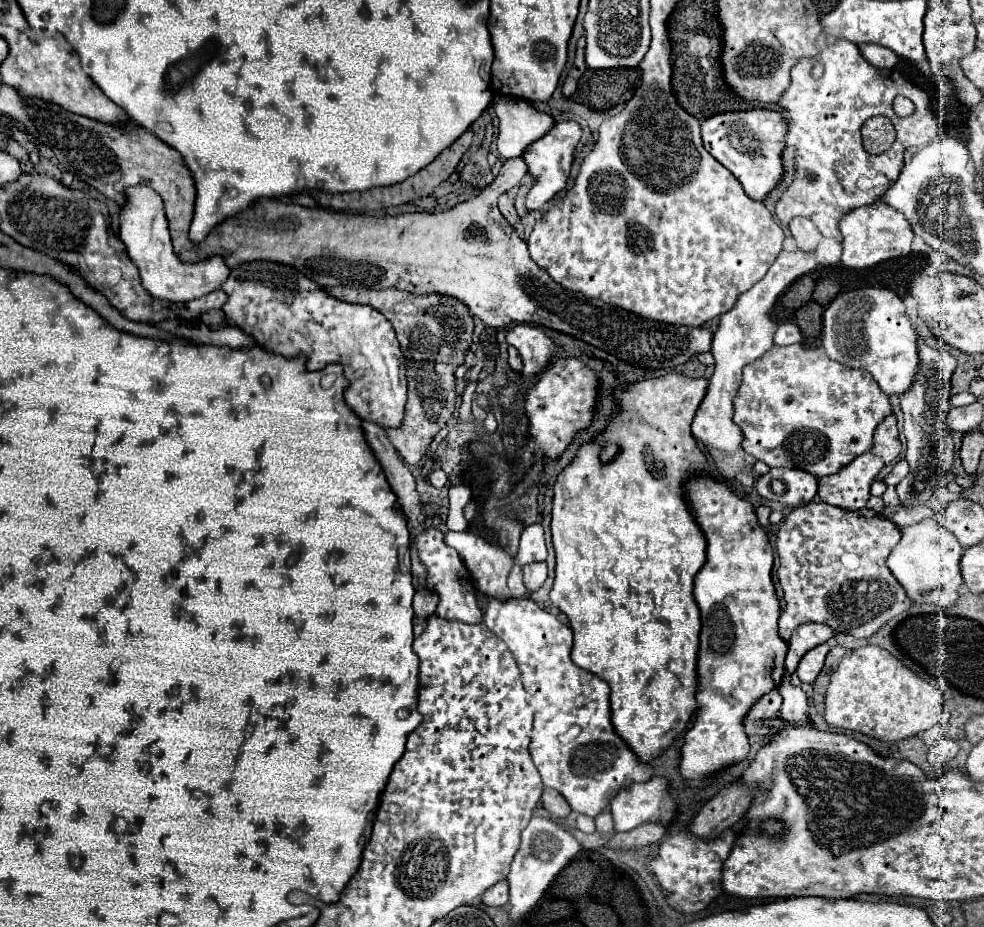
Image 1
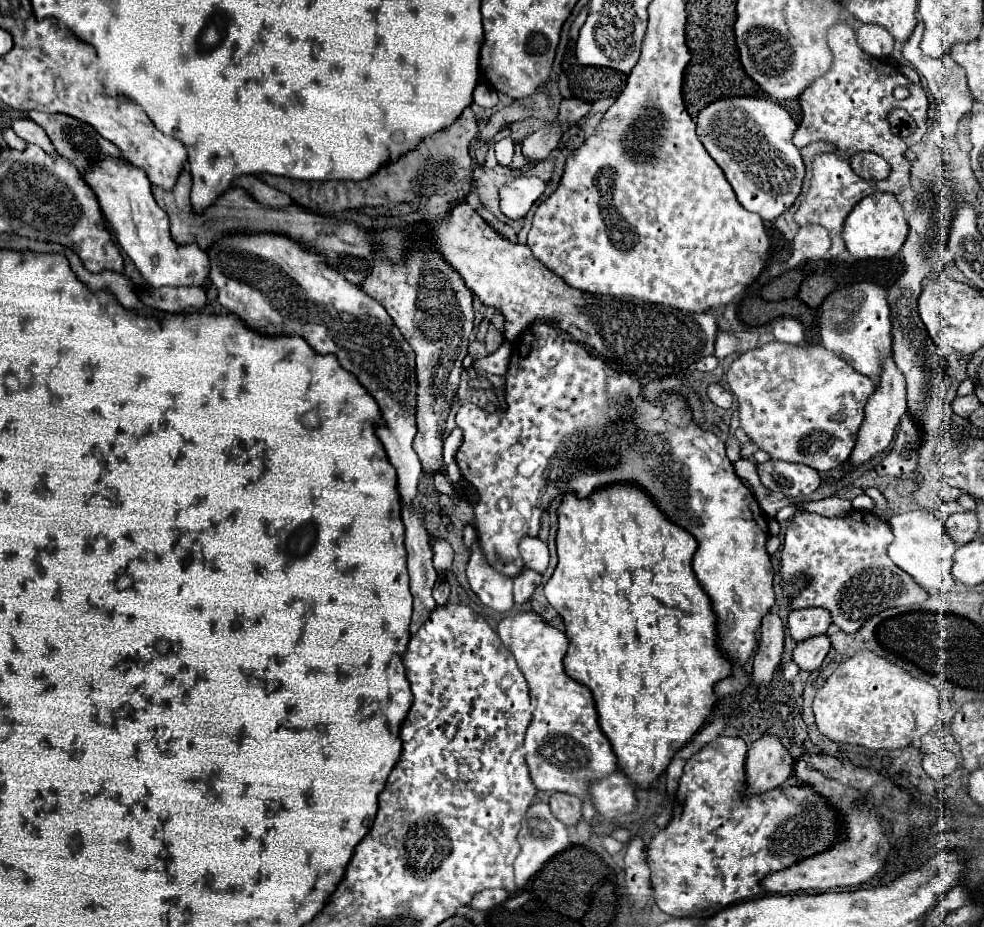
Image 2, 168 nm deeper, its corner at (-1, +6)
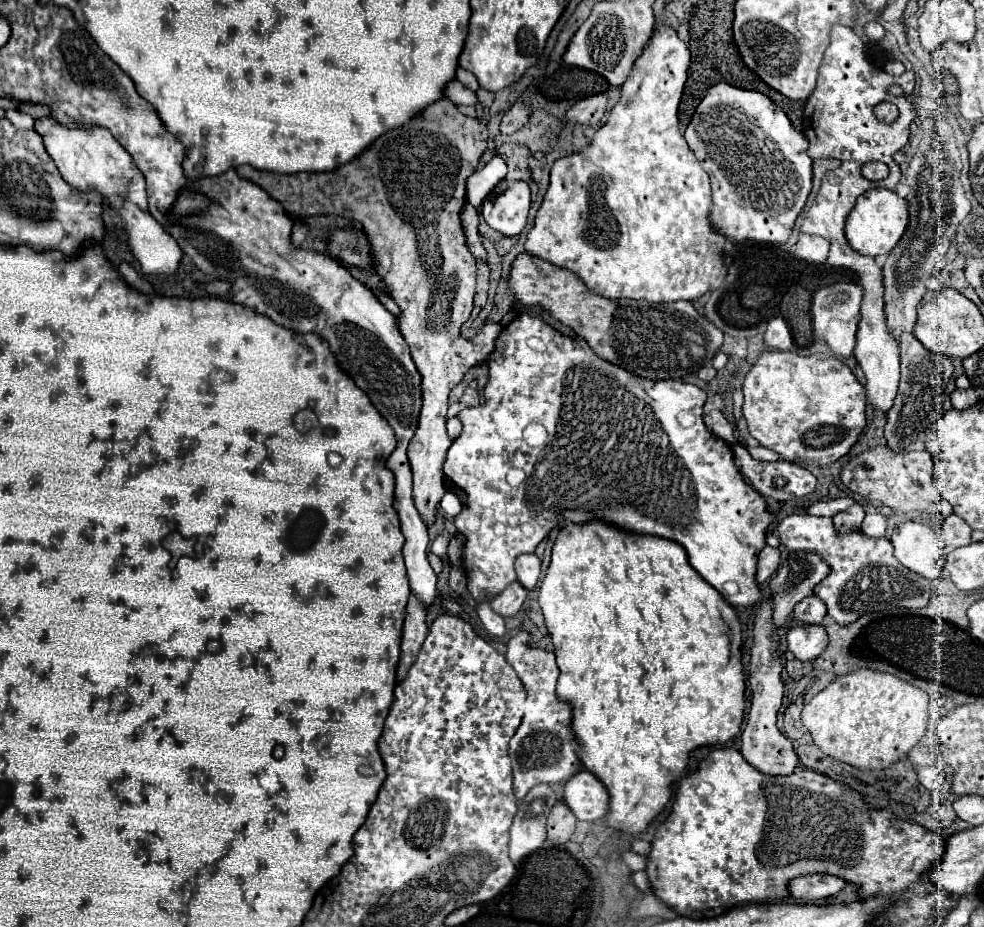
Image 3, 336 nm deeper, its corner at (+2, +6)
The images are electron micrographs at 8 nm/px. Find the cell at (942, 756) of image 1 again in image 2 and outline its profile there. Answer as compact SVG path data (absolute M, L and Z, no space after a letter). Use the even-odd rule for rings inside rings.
M939 751L923 757L923 769L933 777L933 779L943 779L951 775L957 767L957 757L951 751Z

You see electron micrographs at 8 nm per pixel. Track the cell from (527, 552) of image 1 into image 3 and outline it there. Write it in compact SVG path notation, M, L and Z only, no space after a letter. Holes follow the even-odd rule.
M526 553L520 555L516 559L516 575L518 575L518 583L526 589L534 589L536 581L540 577L540 559L534 553Z

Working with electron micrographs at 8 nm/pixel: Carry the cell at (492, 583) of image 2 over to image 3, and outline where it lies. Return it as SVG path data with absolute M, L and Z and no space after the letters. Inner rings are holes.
M484 601L484 603L478 605L478 615L480 615L480 619L482 619L486 631L488 631L492 637L502 639L502 637L506 635L504 619L502 619L498 613L494 613L494 611L490 609L490 601Z

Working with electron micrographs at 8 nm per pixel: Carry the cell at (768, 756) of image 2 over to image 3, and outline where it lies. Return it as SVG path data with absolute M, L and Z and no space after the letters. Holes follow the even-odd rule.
M772 597L764 599L754 617L754 645L752 645L752 661L750 661L750 677L748 677L752 687L752 707L748 713L748 723L742 731L740 753L760 773L790 775L798 765L798 757L794 753L792 743L776 727L776 713L782 705L782 663L778 655L780 635L772 619L772 607L774 607Z

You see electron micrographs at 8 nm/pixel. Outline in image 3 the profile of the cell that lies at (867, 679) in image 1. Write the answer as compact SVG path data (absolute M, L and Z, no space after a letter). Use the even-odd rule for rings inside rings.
M860 669L848 675L836 677L824 691L820 691L802 709L802 725L810 731L812 741L820 747L820 751L860 771L882 771L882 769L888 769L892 763L904 759L908 751L916 747L920 739L924 737L926 717L928 717L928 695L922 689L890 673L880 673L870 669Z

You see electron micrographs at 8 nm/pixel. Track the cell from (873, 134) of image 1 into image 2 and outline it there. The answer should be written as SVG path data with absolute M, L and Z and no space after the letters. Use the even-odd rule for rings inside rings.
M857 153L853 155L851 165L857 171L857 175L865 179L877 179L877 181L885 179L891 171L889 163L881 155L875 155L875 153Z

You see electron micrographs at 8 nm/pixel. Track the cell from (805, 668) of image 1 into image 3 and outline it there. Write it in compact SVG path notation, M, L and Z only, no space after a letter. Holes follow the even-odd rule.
M792 625L786 635L788 649L800 661L814 661L828 645L828 635L822 625Z

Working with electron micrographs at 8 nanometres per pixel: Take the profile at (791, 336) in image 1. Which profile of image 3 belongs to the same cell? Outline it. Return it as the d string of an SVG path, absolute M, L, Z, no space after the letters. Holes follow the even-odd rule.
M780 317L770 319L768 329L764 333L764 345L770 349L778 349L778 351L788 351L792 347L792 337L784 319Z

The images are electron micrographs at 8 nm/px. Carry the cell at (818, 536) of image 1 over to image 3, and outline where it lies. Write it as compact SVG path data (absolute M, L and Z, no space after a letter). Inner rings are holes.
M794 513L788 515L780 525L778 525L778 537L786 551L816 551L830 563L830 575L820 581L814 589L814 593L826 603L828 615L834 617L840 625L850 625L856 619L860 619L866 613L872 611L886 611L892 607L926 607L930 599L930 581L924 579L918 573L912 573L910 569L902 567L898 559L892 553L892 543L886 537L880 539L870 539L862 533L840 533L834 529L832 519L828 517L812 517L808 513Z

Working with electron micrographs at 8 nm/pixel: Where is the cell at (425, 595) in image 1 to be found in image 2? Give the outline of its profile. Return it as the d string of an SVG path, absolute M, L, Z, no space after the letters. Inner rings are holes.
M439 579L433 587L433 599L437 601L437 605L445 605L449 599L449 583L445 579Z

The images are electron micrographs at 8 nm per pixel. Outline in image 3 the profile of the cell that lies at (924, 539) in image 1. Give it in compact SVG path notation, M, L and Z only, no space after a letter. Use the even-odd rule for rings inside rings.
M918 521L902 523L892 533L892 545L896 559L910 571L926 579L938 579L942 575L946 563L946 543L928 525Z

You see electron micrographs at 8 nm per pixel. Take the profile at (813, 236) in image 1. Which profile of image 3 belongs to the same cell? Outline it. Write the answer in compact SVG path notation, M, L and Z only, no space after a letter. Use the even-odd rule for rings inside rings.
M802 233L796 243L796 257L812 263L824 263L828 257L828 243L824 237Z

